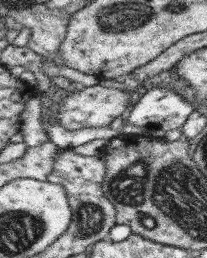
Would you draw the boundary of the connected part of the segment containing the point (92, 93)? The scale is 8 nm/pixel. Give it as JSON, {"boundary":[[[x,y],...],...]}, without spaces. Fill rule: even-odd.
{"boundary":[[[95,84],[65,94],[58,112],[58,124],[67,130],[102,128],[122,115],[130,96],[120,88]]]}

